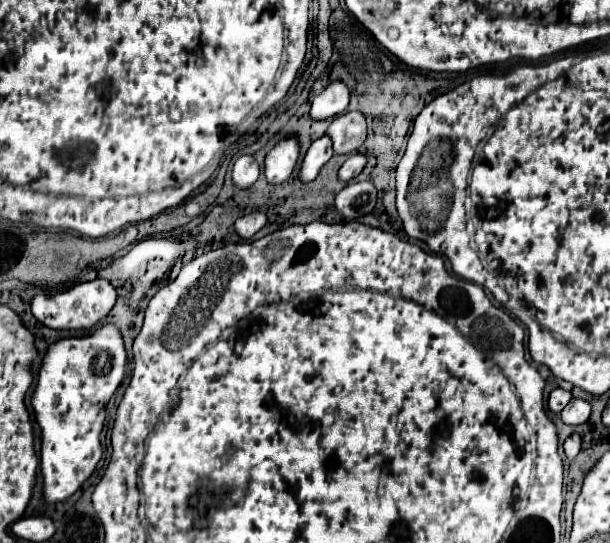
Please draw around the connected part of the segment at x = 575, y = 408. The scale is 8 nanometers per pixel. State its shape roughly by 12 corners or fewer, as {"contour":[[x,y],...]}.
{"contour":[[573,399],[561,413],[567,425],[581,425],[589,419],[591,407]]}

